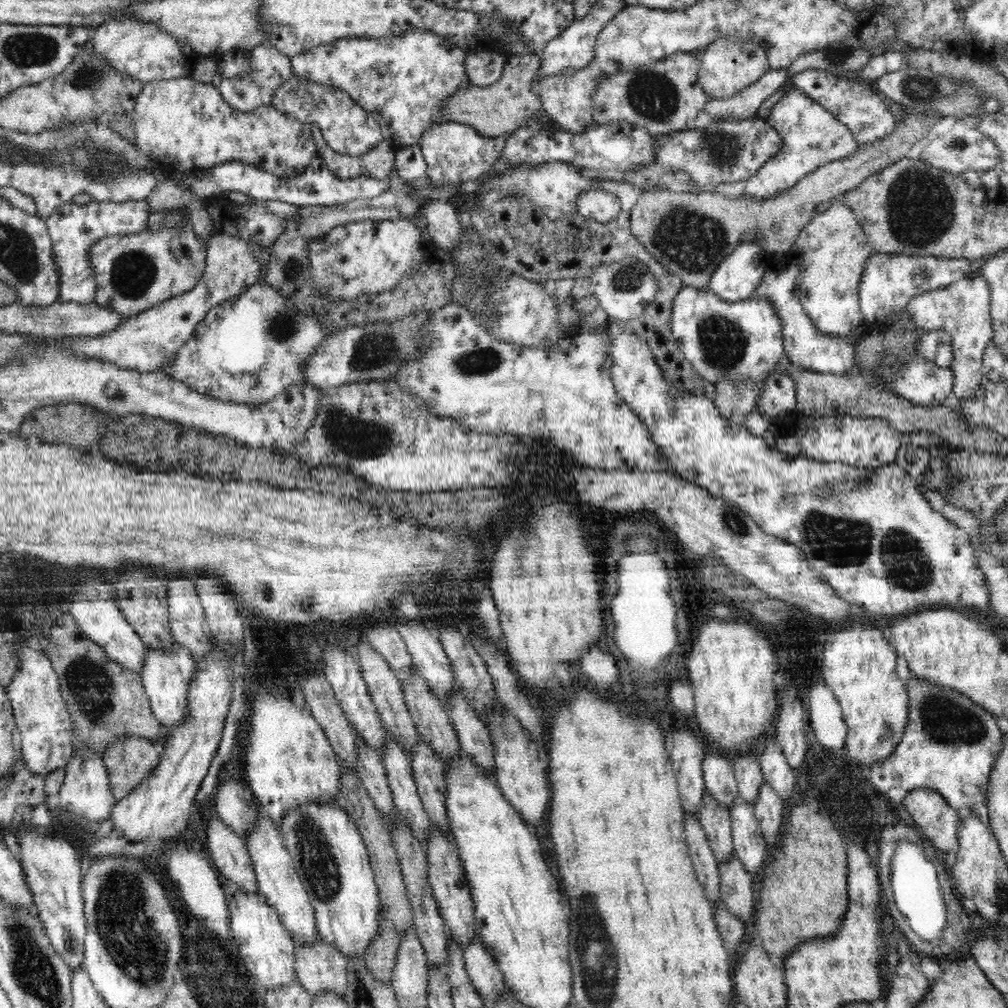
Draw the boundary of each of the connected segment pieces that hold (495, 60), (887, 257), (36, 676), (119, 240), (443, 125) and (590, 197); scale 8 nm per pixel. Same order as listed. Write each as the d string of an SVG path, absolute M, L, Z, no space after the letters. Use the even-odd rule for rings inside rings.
M483 47L469 53L465 58L465 77L470 84L486 88L498 83L504 76L504 65L507 55Z
M876 253L868 259L862 272L859 286L859 303L868 324L878 330L888 328L888 318L892 314L907 310L907 304L915 296L942 289L958 282L970 270L970 261L936 256L905 255L904 253Z
M24 645L17 650L19 669L6 687L17 724L20 756L26 767L45 777L53 770L64 770L73 751L73 722L61 696L60 681L45 651Z
M184 207L170 209L160 230L97 240L89 250L89 263L96 277L94 302L128 318L192 290L204 274L207 251L207 241L194 234L192 219Z
M444 119L426 128L417 142L427 162L426 181L432 186L452 185L460 187L463 182L474 181L491 170L502 156L506 135L489 137L481 135L472 125Z
M600 180L596 190L582 192L578 196L578 202L576 202L578 214L586 220L600 224L610 223L614 218L617 218L622 207L619 197L616 197L614 187L613 183L601 182Z

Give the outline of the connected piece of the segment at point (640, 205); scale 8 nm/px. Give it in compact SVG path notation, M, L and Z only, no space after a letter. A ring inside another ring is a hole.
M908 111L907 115L896 123L892 134L869 145L860 145L846 158L824 163L820 168L803 176L792 188L779 192L772 198L754 199L743 193L740 196L732 197L706 190L700 193L675 192L670 189L640 191L639 199L630 212L631 231L656 260L657 265L665 266L668 273L676 275L680 282L686 286L706 289L720 262L732 254L738 245L744 243L744 240L763 238L760 245L765 250L769 250L772 255L776 255L778 258L789 258L792 253L791 248L796 242L797 236L800 235L800 231L816 216L815 210L818 208L818 204L841 198L844 193L858 188L868 176L898 162L916 142L929 137L932 126L940 118L940 115L923 115L918 111Z

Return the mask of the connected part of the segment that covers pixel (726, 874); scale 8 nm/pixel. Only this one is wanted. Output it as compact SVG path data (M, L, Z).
M736 854L719 864L720 895L727 910L746 924L757 909L756 883Z

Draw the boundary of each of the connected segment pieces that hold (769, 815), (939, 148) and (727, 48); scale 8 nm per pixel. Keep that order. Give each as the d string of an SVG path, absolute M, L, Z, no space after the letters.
M765 780L753 802L753 809L755 810L755 817L760 823L761 831L764 833L764 839L770 848L774 848L780 840L784 806L785 802L782 797Z
M958 121L948 132L939 134L938 138L930 140L918 157L919 160L931 164L934 168L955 174L970 171L987 171L1000 166L999 150L994 141L982 134L973 125L963 125Z
M718 40L707 48L696 51L695 54L700 59L698 83L711 99L725 99L738 94L740 90L755 84L771 69L767 52L761 45L750 40Z

